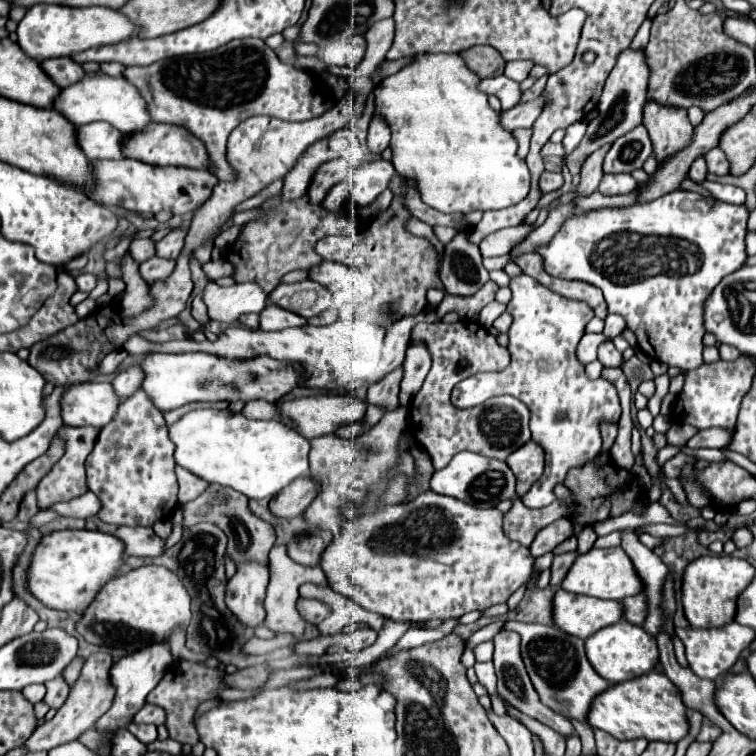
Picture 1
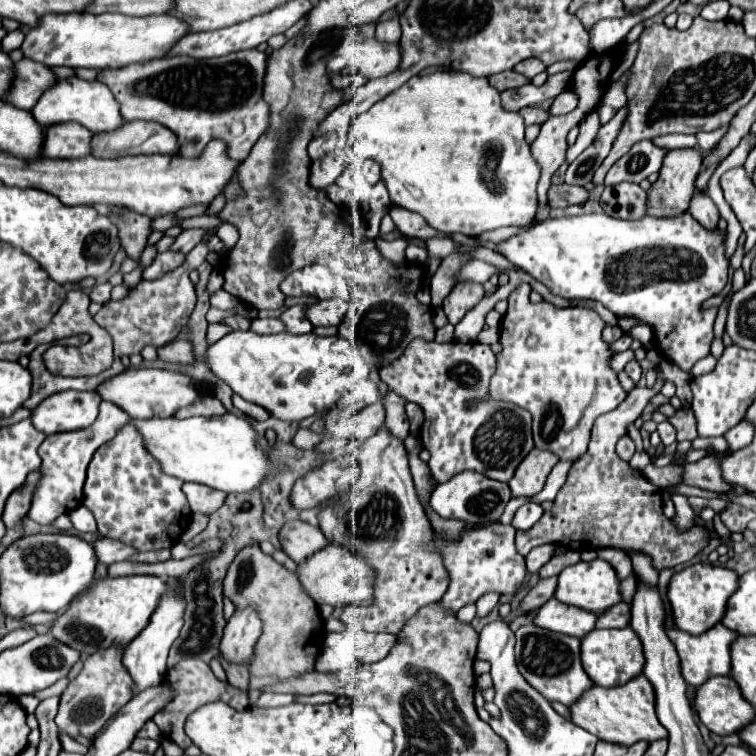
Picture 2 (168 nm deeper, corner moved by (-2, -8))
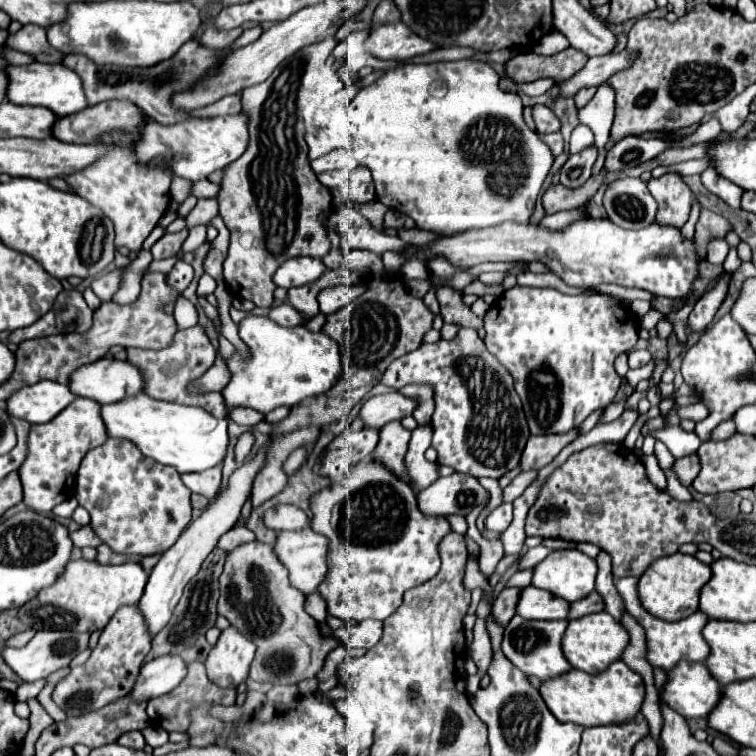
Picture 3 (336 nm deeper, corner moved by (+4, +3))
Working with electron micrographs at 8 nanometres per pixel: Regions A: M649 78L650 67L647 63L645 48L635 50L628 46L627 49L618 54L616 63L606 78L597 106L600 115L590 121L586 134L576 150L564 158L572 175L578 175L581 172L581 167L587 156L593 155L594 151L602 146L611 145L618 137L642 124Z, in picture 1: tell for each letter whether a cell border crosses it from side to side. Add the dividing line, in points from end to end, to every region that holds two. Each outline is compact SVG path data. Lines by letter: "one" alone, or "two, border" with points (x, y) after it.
A: one

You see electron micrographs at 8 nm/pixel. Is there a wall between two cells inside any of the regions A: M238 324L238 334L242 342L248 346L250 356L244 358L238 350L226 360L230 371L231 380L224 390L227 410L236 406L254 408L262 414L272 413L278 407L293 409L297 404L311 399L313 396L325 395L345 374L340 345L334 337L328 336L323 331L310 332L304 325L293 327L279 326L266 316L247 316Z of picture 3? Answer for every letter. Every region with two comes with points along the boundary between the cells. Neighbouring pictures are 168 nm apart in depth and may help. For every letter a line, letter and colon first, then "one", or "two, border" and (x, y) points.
A: one

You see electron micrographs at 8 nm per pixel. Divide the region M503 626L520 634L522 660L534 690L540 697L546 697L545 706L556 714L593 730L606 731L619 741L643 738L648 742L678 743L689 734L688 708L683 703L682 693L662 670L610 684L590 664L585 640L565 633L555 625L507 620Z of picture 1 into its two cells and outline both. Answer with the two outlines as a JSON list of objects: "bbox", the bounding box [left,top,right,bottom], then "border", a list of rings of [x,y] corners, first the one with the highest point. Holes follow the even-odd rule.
[{"bbox":[504,620,610,727],"border":[[[507,620],[504,629],[512,629],[521,637],[521,654],[534,690],[546,697],[546,707],[565,719],[589,727],[588,713],[592,702],[608,689],[610,683],[600,677],[586,656],[585,640],[561,631],[558,626],[543,623],[521,623]]]},{"bbox":[588,670,690,743],"border":[[[653,670],[642,677],[610,684],[604,693],[592,702],[588,713],[589,727],[610,733],[619,741],[647,739],[678,743],[690,731],[688,708],[683,703],[682,693],[676,684],[667,679],[662,670]]]}]

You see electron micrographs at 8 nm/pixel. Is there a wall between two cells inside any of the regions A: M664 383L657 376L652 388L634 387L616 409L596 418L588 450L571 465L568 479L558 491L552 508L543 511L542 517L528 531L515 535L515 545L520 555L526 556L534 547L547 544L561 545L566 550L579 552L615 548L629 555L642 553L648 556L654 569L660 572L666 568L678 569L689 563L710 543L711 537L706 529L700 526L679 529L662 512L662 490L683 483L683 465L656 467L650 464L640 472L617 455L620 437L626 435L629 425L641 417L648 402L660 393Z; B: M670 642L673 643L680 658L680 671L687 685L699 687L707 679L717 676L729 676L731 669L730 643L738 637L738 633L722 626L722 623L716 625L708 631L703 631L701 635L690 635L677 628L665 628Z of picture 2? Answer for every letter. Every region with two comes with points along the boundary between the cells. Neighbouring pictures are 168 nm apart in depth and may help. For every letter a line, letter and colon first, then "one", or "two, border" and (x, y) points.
A: two, border (641, 471), (650, 482), (661, 490)
B: one

